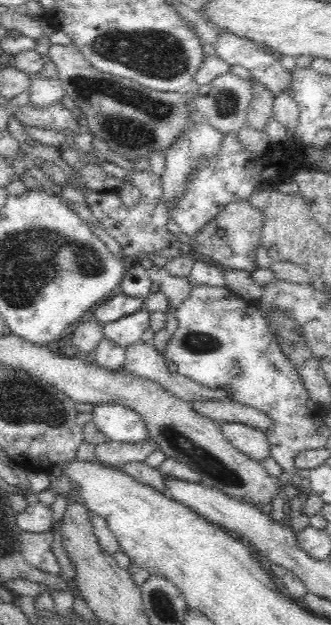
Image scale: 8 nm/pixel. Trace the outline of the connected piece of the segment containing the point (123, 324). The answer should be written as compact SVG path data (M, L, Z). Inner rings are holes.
M141 308L115 322L105 323L102 326L104 337L124 348L131 346L131 344L141 341L143 333L149 330L151 314L148 310Z

